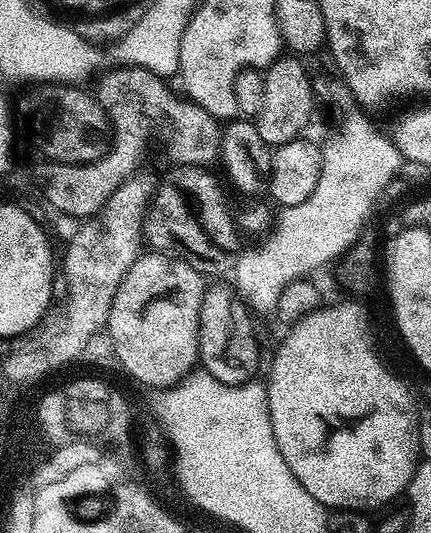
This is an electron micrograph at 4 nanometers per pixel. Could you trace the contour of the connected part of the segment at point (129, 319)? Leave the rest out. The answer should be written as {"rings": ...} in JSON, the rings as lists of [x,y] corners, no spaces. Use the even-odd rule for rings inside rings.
{"rings":[[[157,250],[139,255],[137,262],[128,270],[128,274],[124,274],[116,290],[116,298],[112,298],[112,310],[108,314],[105,327],[108,336],[117,340],[118,353],[131,372],[143,380],[150,381],[151,384],[163,386],[178,383],[182,377],[195,369],[200,360],[198,355],[200,302],[207,287],[207,281],[202,273],[180,256]]]}

